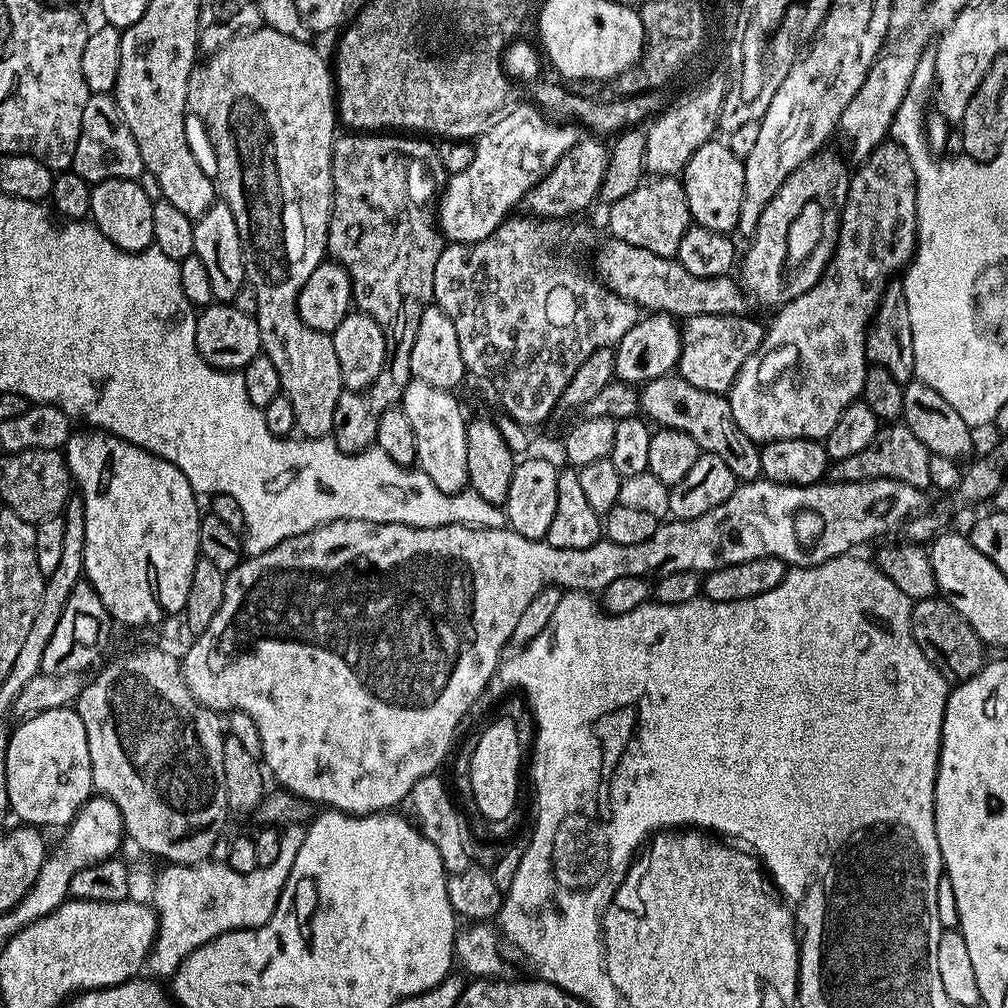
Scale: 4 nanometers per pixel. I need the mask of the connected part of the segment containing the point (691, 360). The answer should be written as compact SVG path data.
M698 314L687 317L682 324L682 350L678 375L690 386L698 386L698 390L727 393L731 388L738 370L742 370L742 362L758 350L764 337L765 325L751 320L751 315L723 316L722 314Z

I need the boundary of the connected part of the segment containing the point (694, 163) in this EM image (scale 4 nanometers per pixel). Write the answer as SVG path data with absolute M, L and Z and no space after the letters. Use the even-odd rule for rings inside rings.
M713 138L703 144L690 158L682 173L682 183L688 215L699 227L715 232L736 232L738 210L742 210L742 186L744 185L744 162L728 149L727 143Z

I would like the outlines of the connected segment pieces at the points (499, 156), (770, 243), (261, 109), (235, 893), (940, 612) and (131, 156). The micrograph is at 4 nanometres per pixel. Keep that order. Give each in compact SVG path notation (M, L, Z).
M535 107L514 108L485 127L474 144L474 162L470 162L466 170L449 175L448 185L445 188L443 185L439 193L438 227L449 241L473 244L494 234L494 230L509 219L511 208L519 205L524 195L577 142L578 133L574 129L559 128L556 122L547 124Z
M821 150L811 156L806 163L798 166L798 170L794 170L794 174L790 174L790 178L786 178L786 182L782 182L782 186L778 186L778 194L774 194L766 210L762 210L762 218L758 218L758 226L747 241L748 249L745 252L743 249L738 279L740 287L755 303L757 300L760 304L779 306L806 294L810 286L819 282L820 275L832 261L836 243L840 240L840 211L848 197L850 168L828 151Z
M261 26L254 32L236 34L232 41L221 52L216 52L208 60L208 65L193 68L188 79L188 112L196 115L204 123L208 131L208 140L212 143L212 152L216 155L216 172L214 179L218 185L219 195L223 203L230 206L234 214L234 222L238 222L238 234L242 238L244 247L244 274L249 285L257 291L258 310L255 314L260 346L263 355L274 362L280 379L280 391L294 406L294 422L296 432L301 437L317 440L319 436L331 437L334 426L334 406L338 406L338 398L342 391L340 371L338 370L338 357L334 354L334 342L331 335L319 332L302 322L298 314L296 299L302 286L306 286L306 278L314 274L319 264L325 263L328 250L328 223L332 217L332 195L334 194L334 178L332 177L332 147L338 139L336 124L338 125L338 97L334 91L334 72L326 61L320 57L316 48L311 48L308 40L295 40L289 36L278 34L278 30Z
M289 824L283 829L278 859L268 868L255 868L250 874L235 872L227 863L168 864L156 880L156 941L148 956L147 971L153 977L171 978L182 962L206 942L216 940L227 932L257 928L267 922L278 906L278 898L290 878L294 858L302 850L304 824Z
M939 595L913 603L912 637L928 661L953 681L977 676L986 663L986 645L978 638L974 626L970 626L970 622L966 622L966 618L962 618L962 614L958 614L958 610L954 610L954 606L950 606L950 602Z
M107 92L89 95L86 110L82 110L82 130L78 134L71 171L86 178L86 182L91 185L107 180L139 181L144 173L138 142L134 142L134 134L130 134L130 126L126 126L126 118L122 118L122 110L116 105L115 95Z

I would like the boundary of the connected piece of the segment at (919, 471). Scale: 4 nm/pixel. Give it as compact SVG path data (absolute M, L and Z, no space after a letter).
M902 422L877 427L874 442L870 442L866 450L858 450L858 454L850 454L850 458L831 461L826 476L834 484L863 480L897 480L921 490L932 488L928 447L918 438L914 438L914 434L910 434L910 430Z

